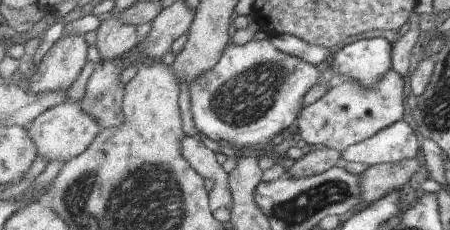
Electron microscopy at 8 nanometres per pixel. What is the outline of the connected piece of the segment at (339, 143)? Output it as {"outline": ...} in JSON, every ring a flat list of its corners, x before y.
{"outline":[[391,71,374,90,365,88,352,79,338,81,320,100,309,105,298,122,302,137,313,146,346,151,363,141,372,139,382,130,401,122,409,107,404,103,406,81]]}

